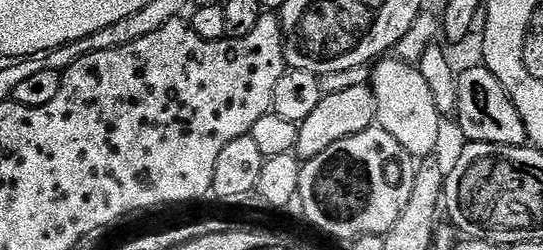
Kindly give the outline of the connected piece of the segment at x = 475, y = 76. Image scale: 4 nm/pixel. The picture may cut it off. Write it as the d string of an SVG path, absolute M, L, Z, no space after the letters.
M477 64L470 70L461 70L457 79L457 113L455 120L461 124L461 130L469 142L482 142L496 146L524 146L527 139L525 125L507 96L503 84L484 66Z

